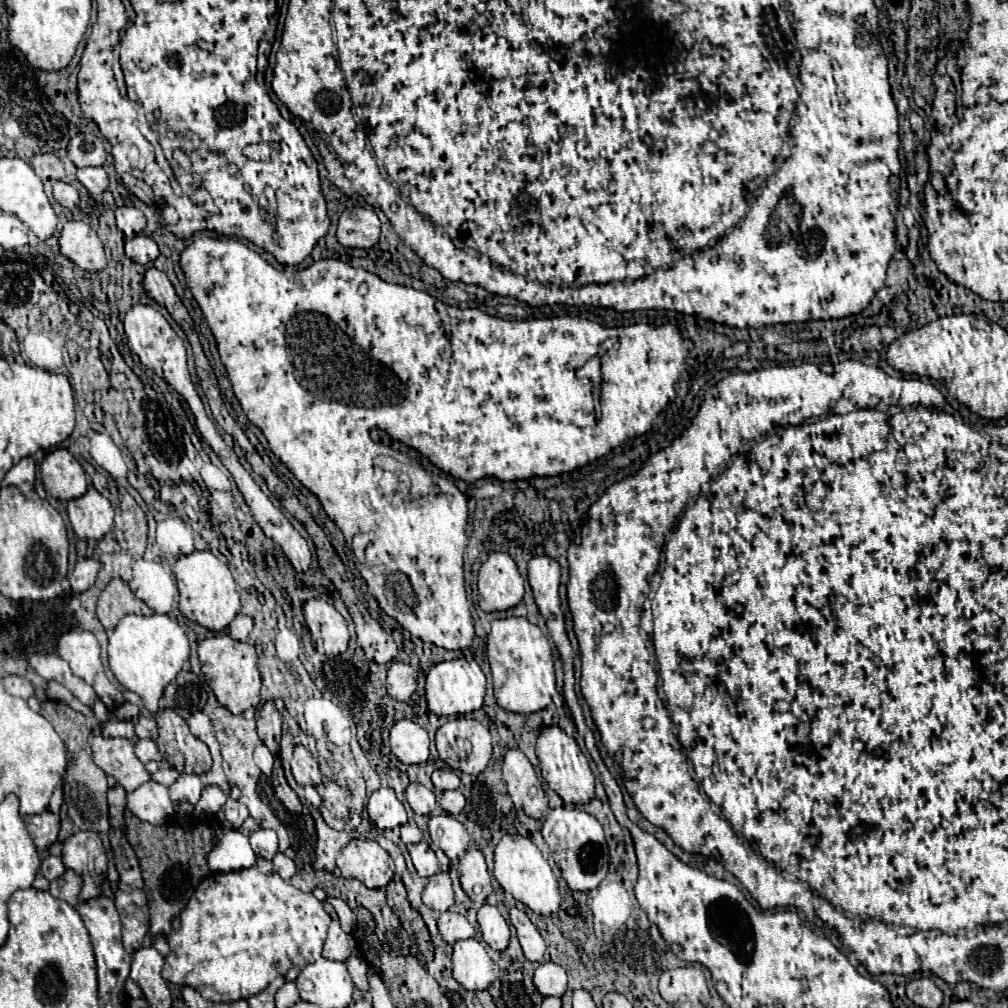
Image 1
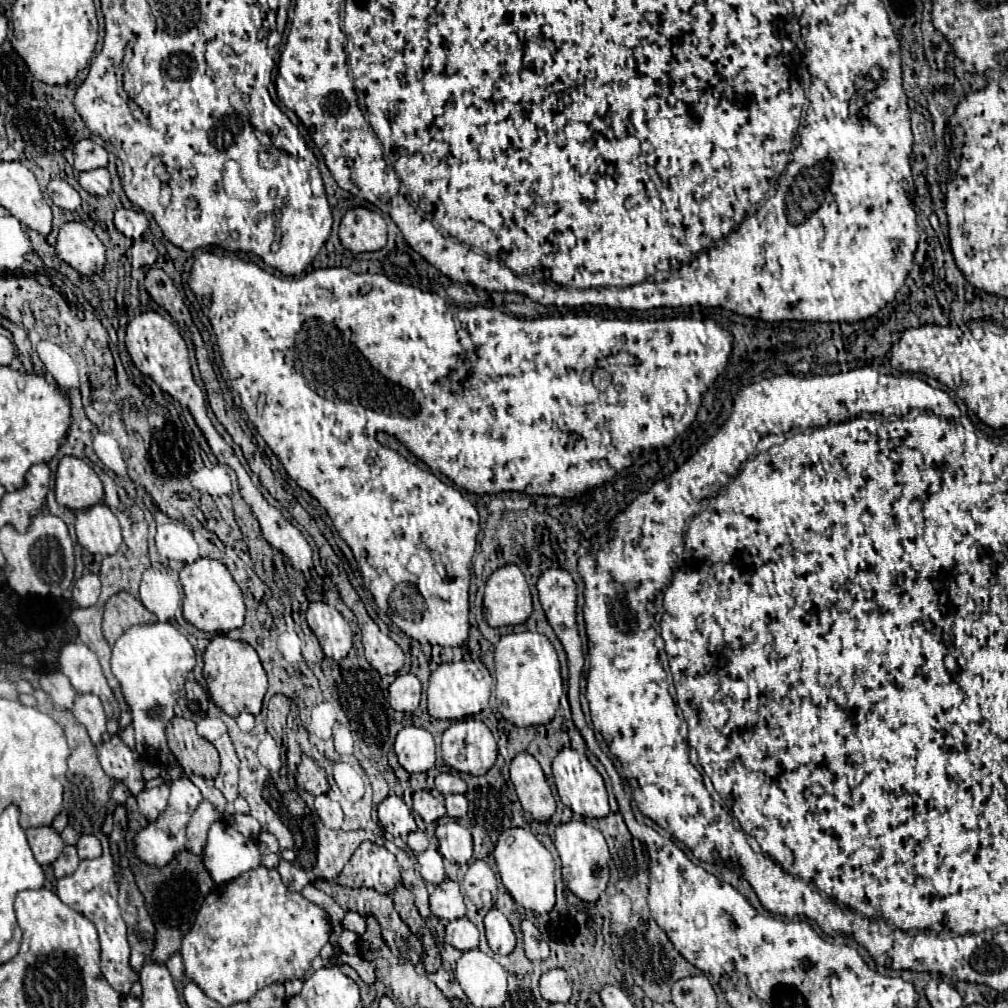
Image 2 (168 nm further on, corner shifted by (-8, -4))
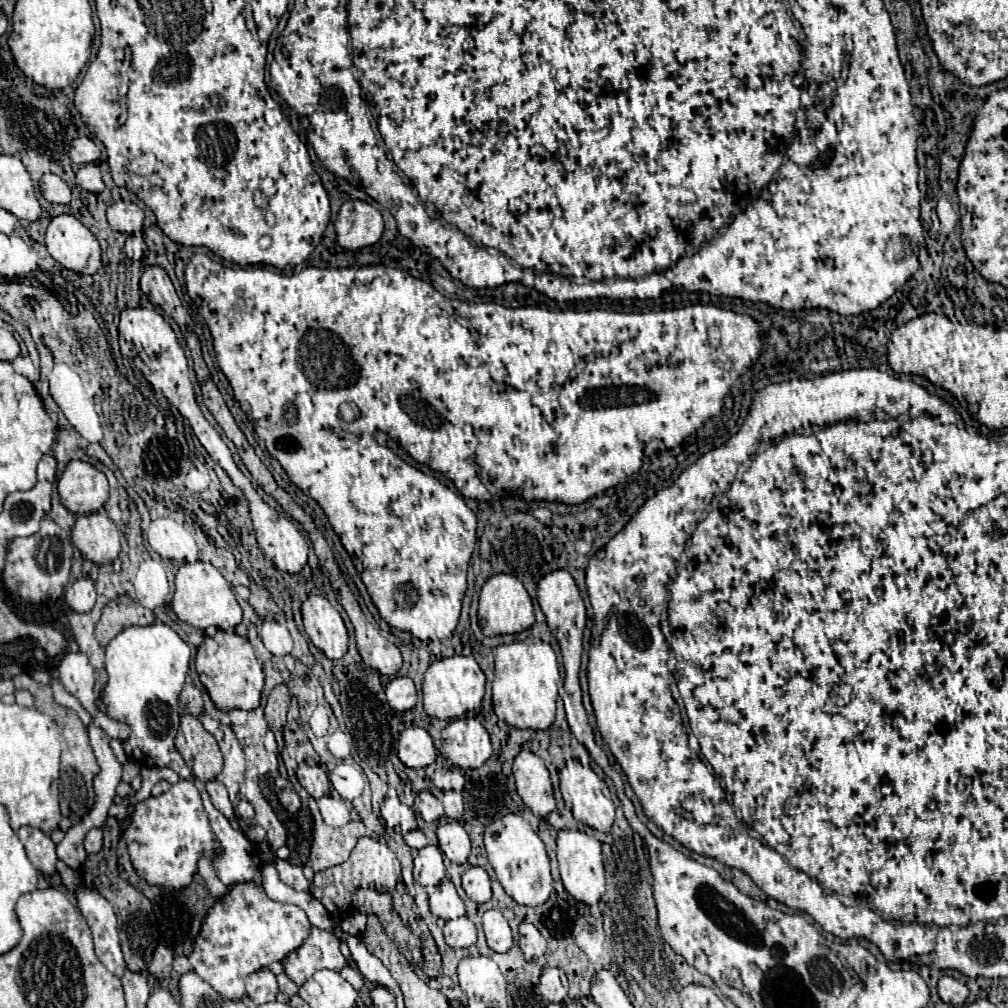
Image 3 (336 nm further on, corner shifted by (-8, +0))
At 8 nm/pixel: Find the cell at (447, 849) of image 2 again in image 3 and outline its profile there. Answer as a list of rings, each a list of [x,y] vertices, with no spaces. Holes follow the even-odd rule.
[[[458,820],[442,822],[436,830],[440,840],[440,850],[448,856],[450,862],[466,864],[470,854],[470,838]]]

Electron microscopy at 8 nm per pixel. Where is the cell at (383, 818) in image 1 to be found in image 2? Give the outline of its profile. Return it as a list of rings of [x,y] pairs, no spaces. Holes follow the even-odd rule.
[[[390,794],[384,798],[384,802],[378,806],[378,820],[384,826],[386,836],[390,838],[406,838],[410,832],[416,830],[416,822],[408,806],[398,798],[396,794]]]

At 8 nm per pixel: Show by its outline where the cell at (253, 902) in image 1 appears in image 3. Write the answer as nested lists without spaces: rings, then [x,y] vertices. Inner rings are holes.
[[[252,882],[238,884],[238,886],[230,888],[228,896],[224,896],[210,908],[210,912],[202,924],[202,930],[194,942],[194,952],[190,956],[190,964],[192,964],[194,972],[200,978],[204,978],[226,1000],[244,1000],[246,976],[258,968],[264,968],[268,962],[280,962],[282,958],[286,958],[292,950],[296,950],[304,942],[304,938],[310,932],[310,926],[312,924],[302,908],[298,908],[294,904],[280,904],[280,902],[270,900],[266,896],[264,888],[254,886]]]

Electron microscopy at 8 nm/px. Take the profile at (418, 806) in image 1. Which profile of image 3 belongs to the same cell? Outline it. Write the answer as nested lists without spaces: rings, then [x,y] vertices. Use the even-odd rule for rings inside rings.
[[[420,792],[414,800],[414,808],[420,812],[424,822],[436,822],[444,816],[444,808],[438,798],[434,798],[430,792]]]

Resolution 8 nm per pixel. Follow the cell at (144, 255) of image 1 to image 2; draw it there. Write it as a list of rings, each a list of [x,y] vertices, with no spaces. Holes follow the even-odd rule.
[[[127,236],[132,240],[132,246],[128,249],[126,256],[133,268],[146,267],[150,268],[156,258],[158,258],[158,250],[154,248],[154,244],[147,242],[142,236]]]

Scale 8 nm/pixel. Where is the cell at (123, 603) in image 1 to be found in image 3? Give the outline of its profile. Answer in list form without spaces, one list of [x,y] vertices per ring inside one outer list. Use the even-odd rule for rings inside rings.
[[[118,596],[104,606],[102,618],[96,624],[94,636],[96,636],[100,646],[108,646],[108,642],[116,634],[120,634],[124,628],[128,628],[128,626],[148,626],[148,624],[154,624],[154,622],[156,622],[156,616],[154,616],[152,610],[142,608],[138,602],[134,602],[128,596]]]

